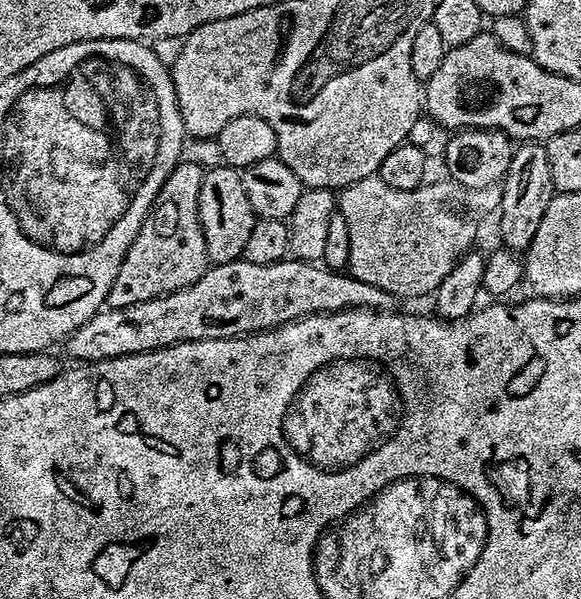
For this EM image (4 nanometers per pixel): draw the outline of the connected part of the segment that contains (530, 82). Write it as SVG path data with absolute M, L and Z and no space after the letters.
M484 35L473 39L460 49L448 52L447 57L441 63L441 71L433 75L431 81L425 85L425 109L435 120L440 121L446 129L459 131L468 124L467 109L459 96L463 93L463 81L491 81L496 77L499 80L499 93L497 99L503 105L523 105L529 107L529 103L539 105L538 89L539 72L543 70L542 64L531 57L518 57L513 55L510 48L499 49L499 45L490 35Z

